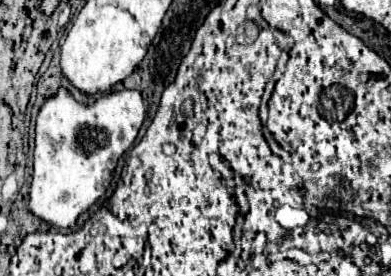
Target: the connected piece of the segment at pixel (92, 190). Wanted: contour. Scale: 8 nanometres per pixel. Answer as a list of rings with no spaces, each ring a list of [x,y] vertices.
[[[66,89],[50,97],[36,119],[30,213],[56,229],[74,227],[80,213],[88,211],[108,191],[116,163],[132,147],[144,117],[142,95],[134,89],[104,95],[92,105],[80,105]]]

